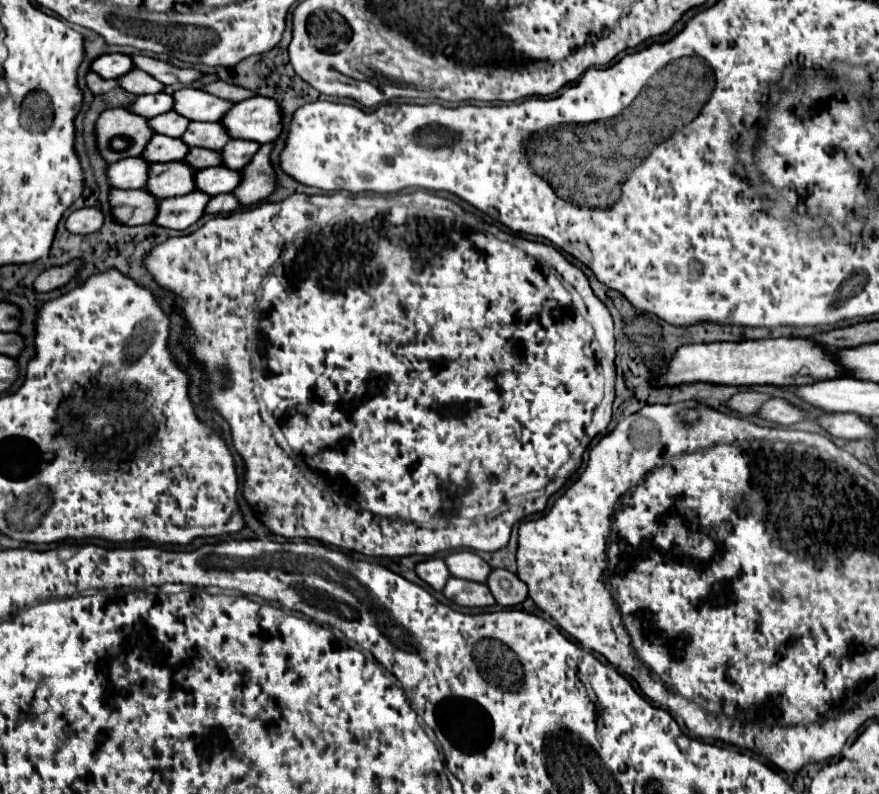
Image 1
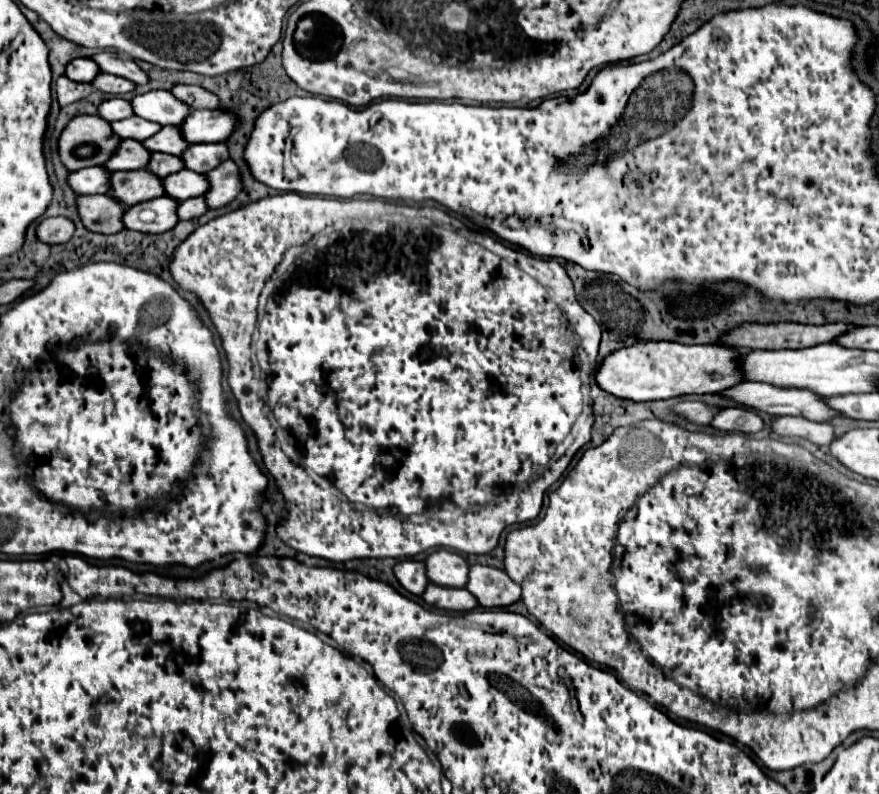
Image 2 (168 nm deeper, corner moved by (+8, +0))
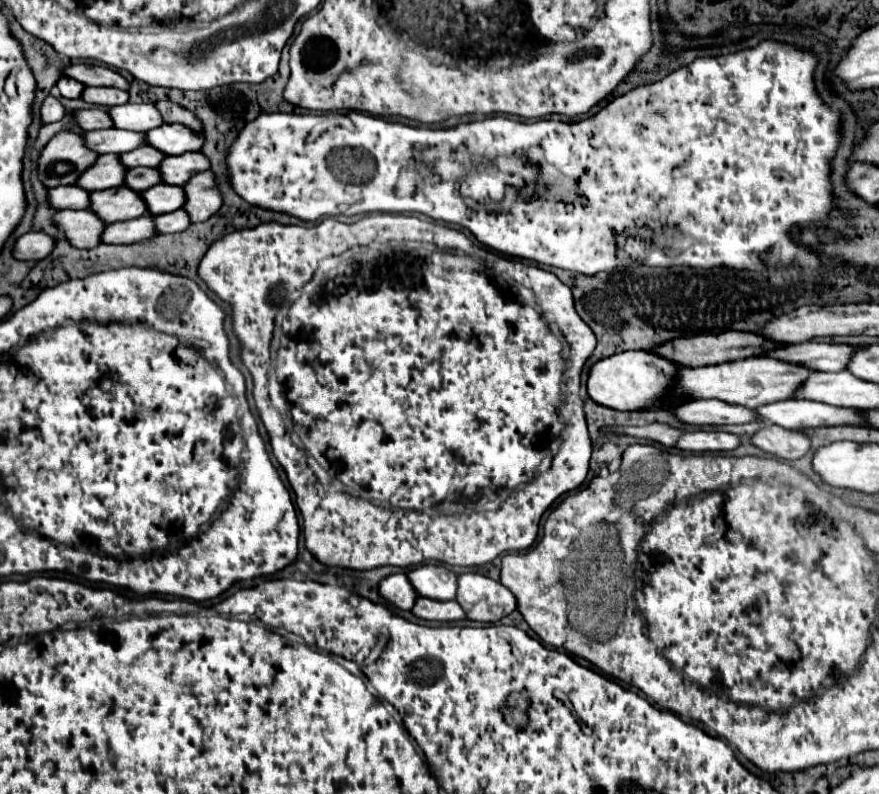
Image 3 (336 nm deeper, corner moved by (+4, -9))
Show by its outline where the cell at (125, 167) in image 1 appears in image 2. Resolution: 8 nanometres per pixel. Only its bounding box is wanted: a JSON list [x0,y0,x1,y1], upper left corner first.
[68,166,108,196]

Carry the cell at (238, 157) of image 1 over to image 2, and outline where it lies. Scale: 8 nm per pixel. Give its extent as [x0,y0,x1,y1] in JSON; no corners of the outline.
[182,142,230,172]

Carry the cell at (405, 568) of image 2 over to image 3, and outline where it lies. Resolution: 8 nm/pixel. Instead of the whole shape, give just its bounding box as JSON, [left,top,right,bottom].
[378,573,416,611]

